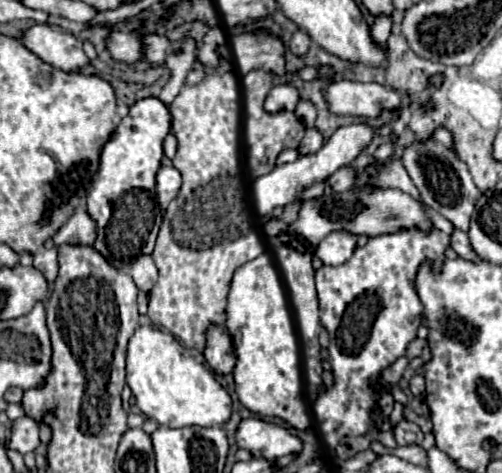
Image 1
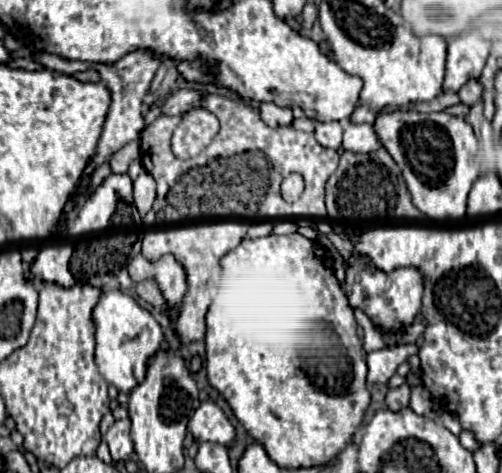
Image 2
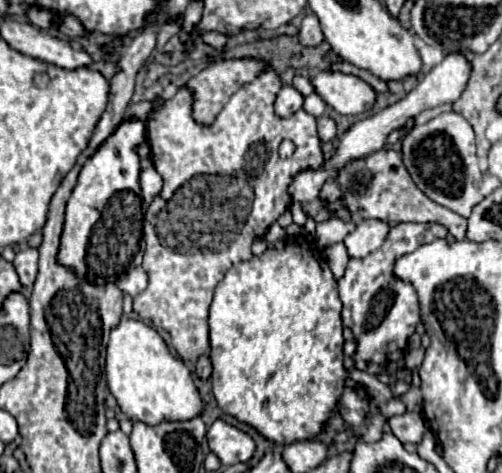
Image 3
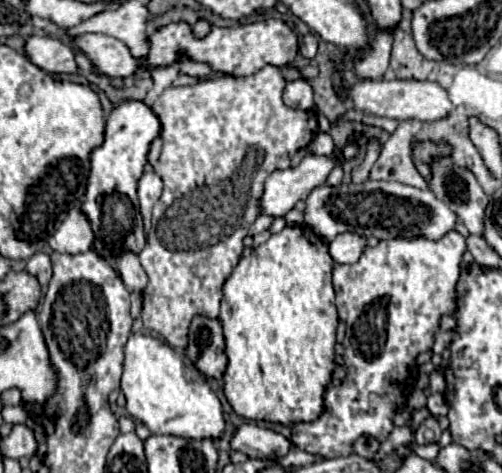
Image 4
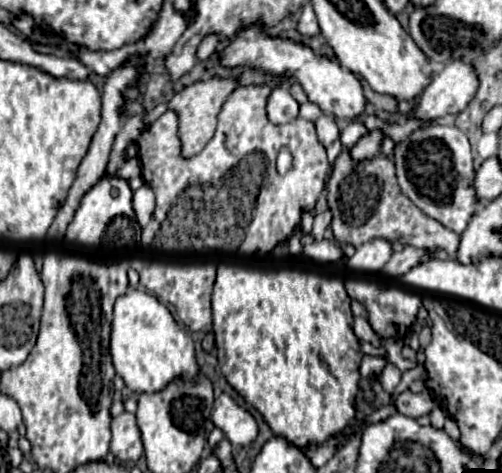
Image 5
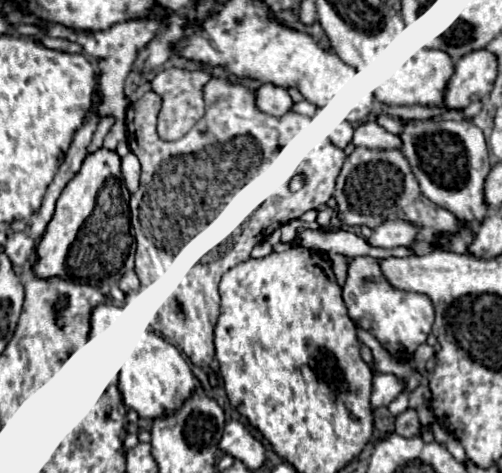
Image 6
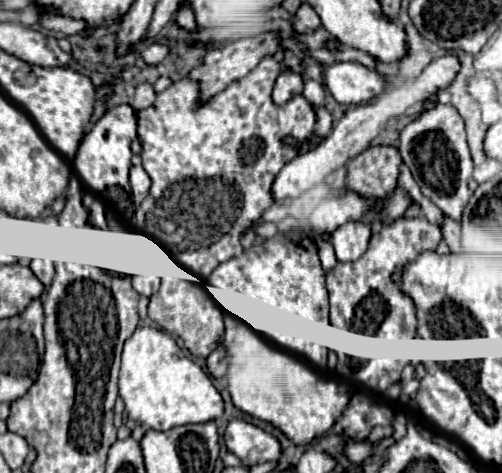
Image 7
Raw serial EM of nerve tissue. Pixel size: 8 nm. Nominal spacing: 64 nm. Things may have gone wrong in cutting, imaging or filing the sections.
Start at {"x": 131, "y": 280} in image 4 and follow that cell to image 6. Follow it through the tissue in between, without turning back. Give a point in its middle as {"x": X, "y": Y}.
{"x": 130, "y": 283}

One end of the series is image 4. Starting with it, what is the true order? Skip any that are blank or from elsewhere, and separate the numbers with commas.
4, 1, 7, 3, 5, 6, 2

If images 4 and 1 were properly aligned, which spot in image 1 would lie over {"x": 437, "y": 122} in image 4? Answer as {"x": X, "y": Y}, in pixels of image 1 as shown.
{"x": 429, "y": 124}

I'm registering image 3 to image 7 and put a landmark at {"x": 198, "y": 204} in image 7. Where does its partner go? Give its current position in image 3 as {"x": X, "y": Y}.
{"x": 210, "y": 205}

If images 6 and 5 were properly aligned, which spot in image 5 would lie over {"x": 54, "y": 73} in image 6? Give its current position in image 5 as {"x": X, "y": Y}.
{"x": 63, "y": 102}

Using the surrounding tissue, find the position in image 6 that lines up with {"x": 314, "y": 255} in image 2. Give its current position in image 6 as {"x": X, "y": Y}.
{"x": 313, "y": 269}

